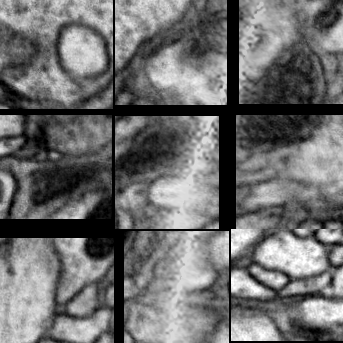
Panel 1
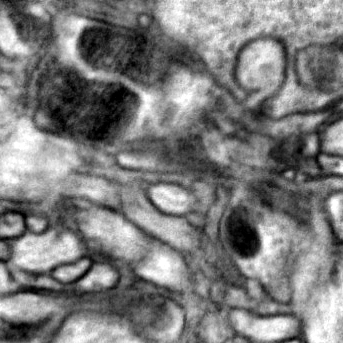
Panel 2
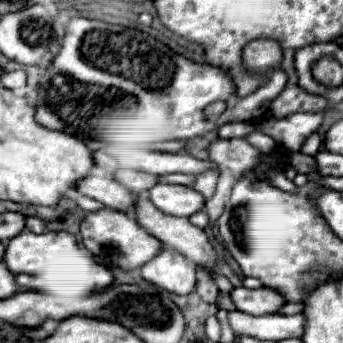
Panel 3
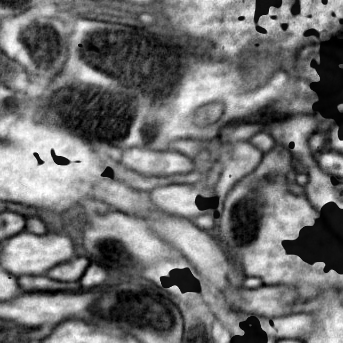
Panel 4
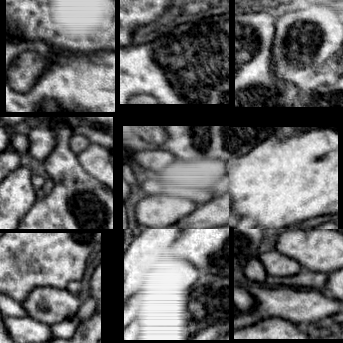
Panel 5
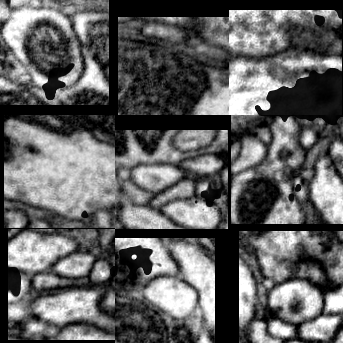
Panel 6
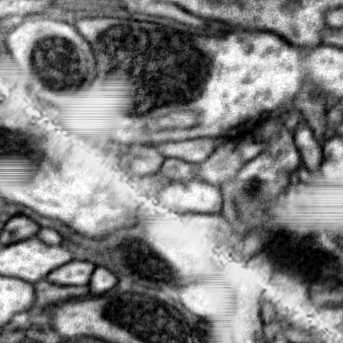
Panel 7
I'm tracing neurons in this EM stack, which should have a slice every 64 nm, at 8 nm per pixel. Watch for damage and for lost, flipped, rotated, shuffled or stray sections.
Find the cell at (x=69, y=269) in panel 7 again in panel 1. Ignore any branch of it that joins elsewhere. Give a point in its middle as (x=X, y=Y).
(x=277, y=281)

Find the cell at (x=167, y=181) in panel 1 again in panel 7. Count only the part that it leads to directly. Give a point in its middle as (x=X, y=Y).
(x=206, y=198)

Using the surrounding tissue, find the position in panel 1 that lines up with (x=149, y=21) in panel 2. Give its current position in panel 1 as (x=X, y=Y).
(x=194, y=3)

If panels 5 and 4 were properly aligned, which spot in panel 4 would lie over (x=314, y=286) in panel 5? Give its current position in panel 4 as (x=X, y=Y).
(x=33, y=291)

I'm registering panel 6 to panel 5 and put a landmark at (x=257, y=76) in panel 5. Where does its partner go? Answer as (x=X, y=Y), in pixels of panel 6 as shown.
(x=85, y=74)

